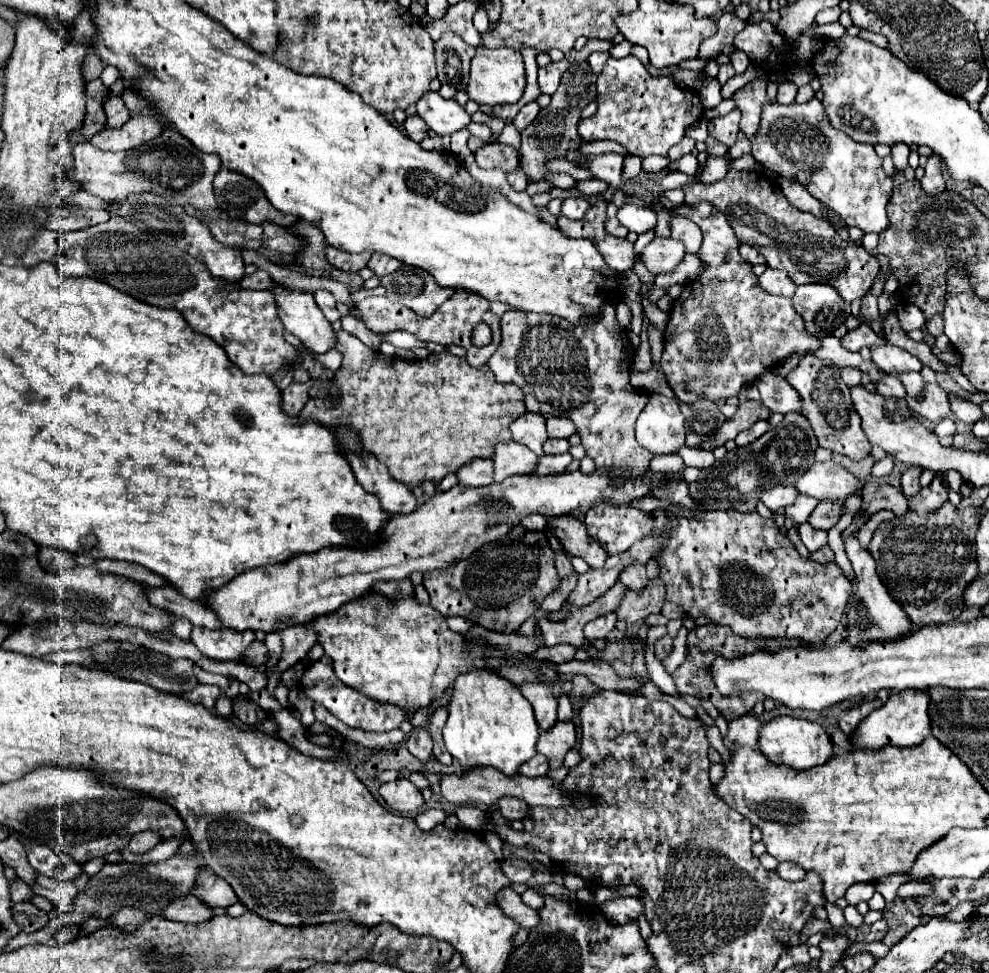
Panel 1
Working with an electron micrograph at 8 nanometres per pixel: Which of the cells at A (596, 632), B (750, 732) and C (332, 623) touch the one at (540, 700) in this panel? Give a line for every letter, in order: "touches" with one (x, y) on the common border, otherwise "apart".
A: apart
B: apart
C: touches (537, 679)

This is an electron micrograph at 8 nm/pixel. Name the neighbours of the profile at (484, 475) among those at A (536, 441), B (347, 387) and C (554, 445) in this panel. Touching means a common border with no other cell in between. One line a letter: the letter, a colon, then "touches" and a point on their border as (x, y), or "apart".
A: apart
B: touches (471, 461)
C: apart

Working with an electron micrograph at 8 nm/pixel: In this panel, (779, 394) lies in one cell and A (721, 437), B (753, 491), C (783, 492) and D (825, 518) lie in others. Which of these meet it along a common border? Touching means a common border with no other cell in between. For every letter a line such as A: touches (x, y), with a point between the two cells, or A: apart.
A: touches (765, 406)
B: touches (791, 411)
C: apart
D: apart

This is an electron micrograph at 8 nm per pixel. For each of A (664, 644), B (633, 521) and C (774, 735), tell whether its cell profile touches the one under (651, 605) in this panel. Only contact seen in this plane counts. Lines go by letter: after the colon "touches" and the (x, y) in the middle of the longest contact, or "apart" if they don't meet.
A: apart
B: apart
C: apart

